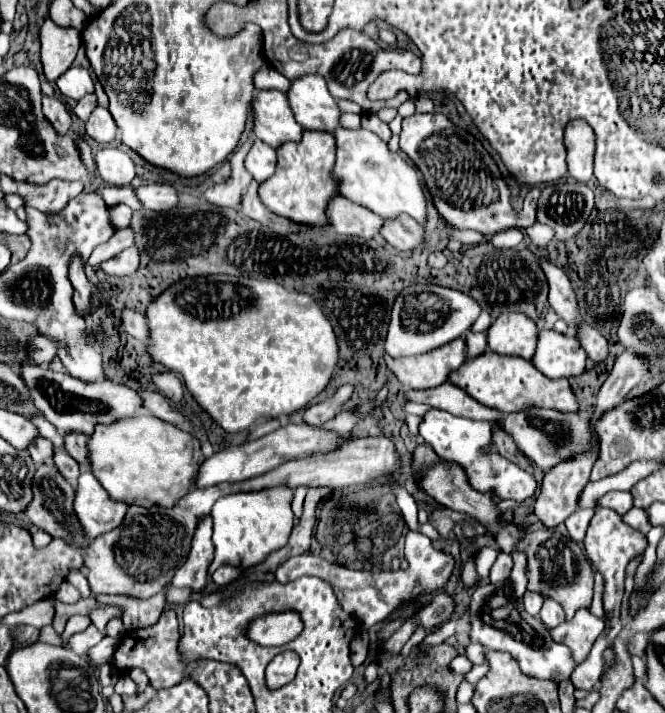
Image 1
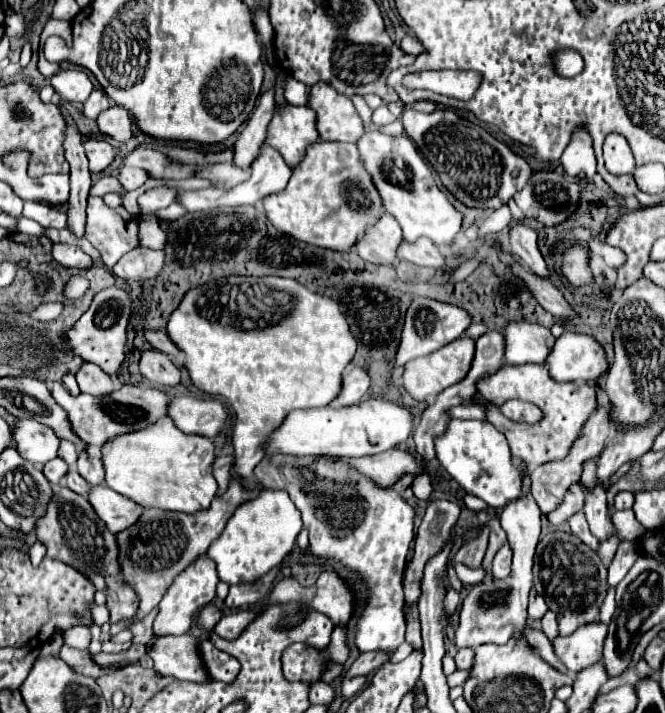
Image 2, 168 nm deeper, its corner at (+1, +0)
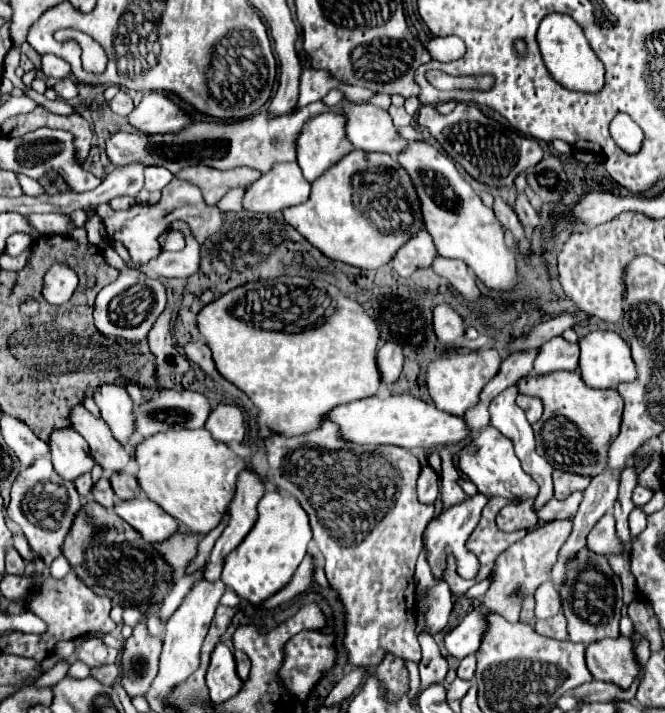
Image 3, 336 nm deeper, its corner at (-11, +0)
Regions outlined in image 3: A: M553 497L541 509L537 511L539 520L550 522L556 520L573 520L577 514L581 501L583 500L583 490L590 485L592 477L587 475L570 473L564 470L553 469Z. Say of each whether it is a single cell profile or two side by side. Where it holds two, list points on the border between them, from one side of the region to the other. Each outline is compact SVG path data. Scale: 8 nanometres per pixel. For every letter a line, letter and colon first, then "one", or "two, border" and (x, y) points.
A: two, border (582, 491), (574, 491), (562, 499), (552, 497)

